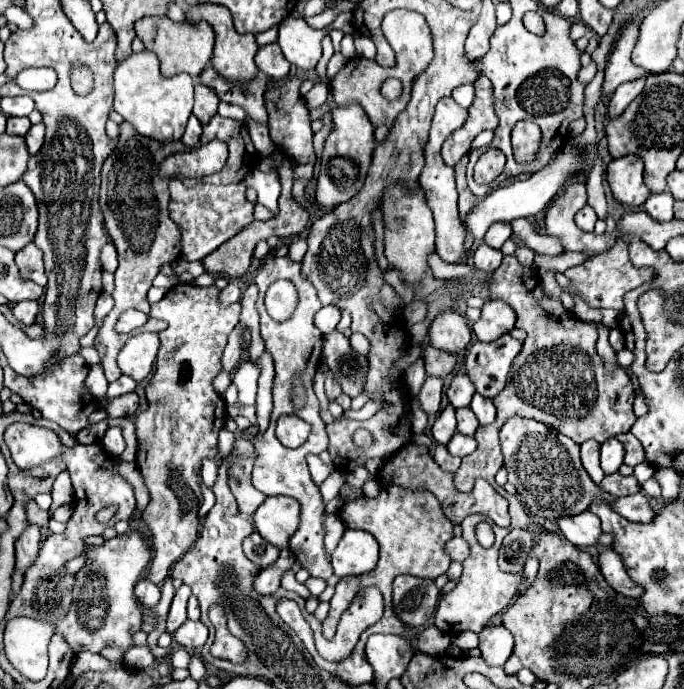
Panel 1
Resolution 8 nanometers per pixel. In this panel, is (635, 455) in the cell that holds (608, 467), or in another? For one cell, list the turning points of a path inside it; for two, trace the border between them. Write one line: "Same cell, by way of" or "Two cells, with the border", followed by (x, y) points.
Two cells, with the border (617, 437), (617, 440), (619, 440), (619, 442), (623, 444), (625, 449), (625, 462)

